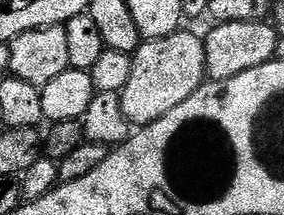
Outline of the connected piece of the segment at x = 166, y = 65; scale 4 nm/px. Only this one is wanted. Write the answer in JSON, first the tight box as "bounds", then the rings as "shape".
{"bounds":[121,29,207,129],"shape":[[[179,29],[168,37],[147,39],[132,56],[132,77],[121,91],[124,115],[138,129],[160,121],[164,113],[172,113],[176,105],[184,105],[192,93],[207,82],[205,42],[200,34],[193,35],[187,29]]]}

